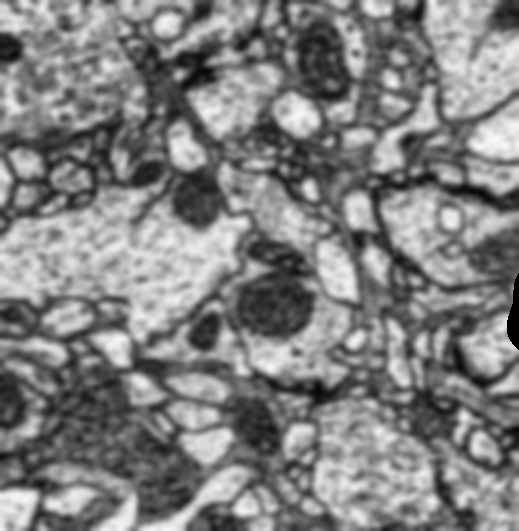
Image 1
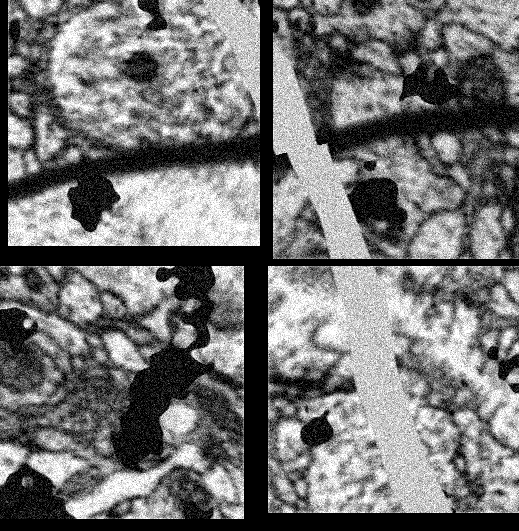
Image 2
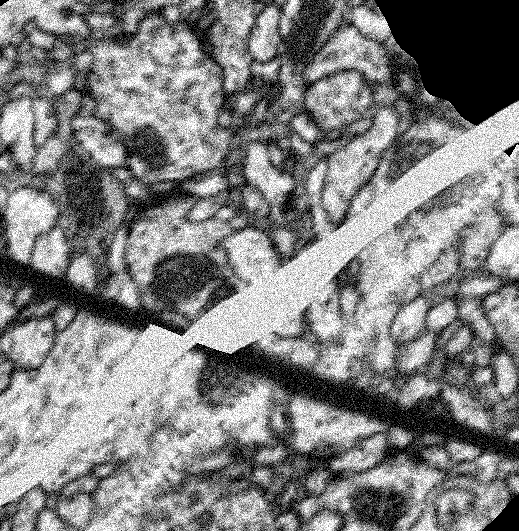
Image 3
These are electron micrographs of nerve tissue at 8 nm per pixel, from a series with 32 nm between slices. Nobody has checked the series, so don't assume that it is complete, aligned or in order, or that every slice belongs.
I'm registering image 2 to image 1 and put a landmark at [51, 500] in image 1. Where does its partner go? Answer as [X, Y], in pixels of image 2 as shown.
[37, 463]

